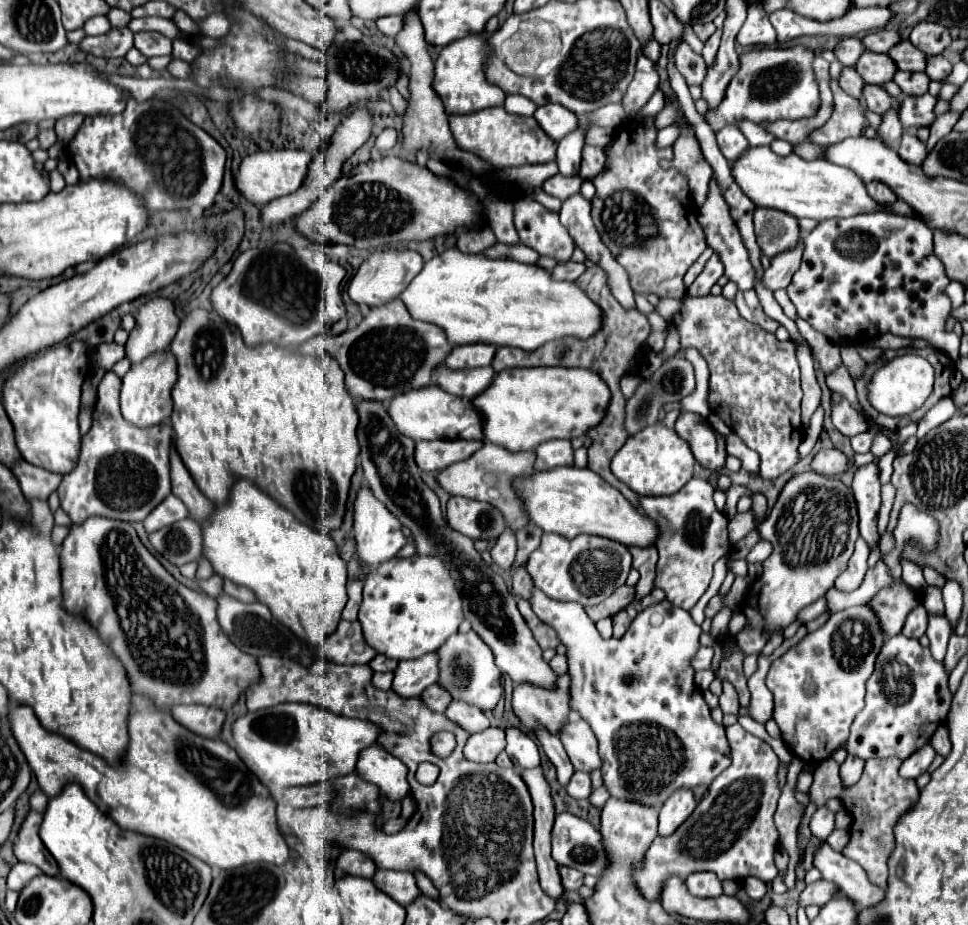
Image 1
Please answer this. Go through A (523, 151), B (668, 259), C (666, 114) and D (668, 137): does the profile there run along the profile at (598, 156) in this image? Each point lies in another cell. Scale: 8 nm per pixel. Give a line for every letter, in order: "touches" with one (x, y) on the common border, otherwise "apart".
A: apart
B: touches (605, 156)
C: apart
D: apart

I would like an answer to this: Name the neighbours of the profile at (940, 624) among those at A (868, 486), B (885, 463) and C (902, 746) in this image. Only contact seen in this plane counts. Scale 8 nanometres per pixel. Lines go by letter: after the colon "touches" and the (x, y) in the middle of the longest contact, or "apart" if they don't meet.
A: apart
B: apart
C: touches (933, 657)

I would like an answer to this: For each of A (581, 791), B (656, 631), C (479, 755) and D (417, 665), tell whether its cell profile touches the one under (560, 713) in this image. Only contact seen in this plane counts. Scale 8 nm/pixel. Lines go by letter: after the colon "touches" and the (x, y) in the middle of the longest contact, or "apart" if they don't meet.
A: apart
B: touches (567, 692)
C: apart
D: apart

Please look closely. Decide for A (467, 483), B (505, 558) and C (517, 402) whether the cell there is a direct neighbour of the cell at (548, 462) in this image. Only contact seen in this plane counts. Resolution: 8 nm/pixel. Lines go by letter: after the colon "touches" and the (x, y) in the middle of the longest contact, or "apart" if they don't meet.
A: touches (534, 460)
B: apart
C: touches (551, 440)

